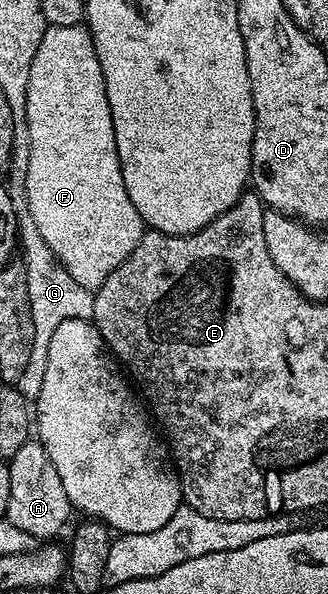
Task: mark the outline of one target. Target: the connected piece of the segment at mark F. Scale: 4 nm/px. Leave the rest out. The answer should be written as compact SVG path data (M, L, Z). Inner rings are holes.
M47 26L46 32L40 39L40 45L36 46L36 55L32 57L31 69L28 73L28 87L26 99L26 126L28 127L28 141L31 149L28 156L27 173L27 199L28 209L32 213L32 221L36 221L36 229L40 229L40 237L48 244L48 249L56 253L60 265L72 273L72 278L79 285L84 285L91 293L98 290L100 285L136 249L140 237L144 233L144 224L140 213L136 213L136 205L132 205L132 197L128 197L128 189L124 189L124 177L120 157L116 153L116 133L112 129L112 109L108 109L108 93L104 89L104 73L100 69L100 61L96 57L94 42L89 30L85 26L77 27L51 27Z

